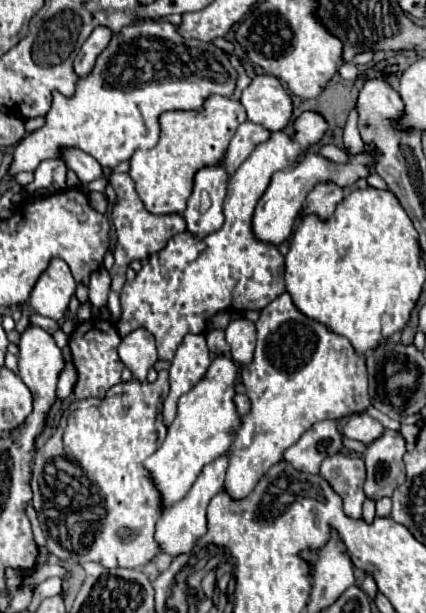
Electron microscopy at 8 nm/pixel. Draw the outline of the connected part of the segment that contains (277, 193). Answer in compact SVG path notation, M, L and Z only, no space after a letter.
M372 142L364 146L362 154L356 154L356 156L348 154L346 164L336 164L336 162L324 158L324 156L306 152L294 166L276 172L270 180L270 186L266 188L266 192L262 194L262 198L258 200L258 206L254 210L252 228L254 228L256 238L262 240L262 242L268 242L268 244L276 244L276 246L282 244L292 234L294 222L296 222L296 218L298 218L298 214L304 206L304 200L316 184L332 182L340 188L346 188L346 186L352 188L360 178L368 178L370 168L376 166L376 156L378 156L378 148Z

